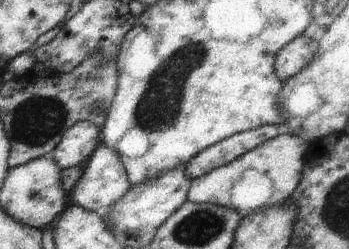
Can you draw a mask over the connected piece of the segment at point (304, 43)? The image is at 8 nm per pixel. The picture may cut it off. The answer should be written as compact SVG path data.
M297 36L276 55L274 70L276 76L286 82L296 76L312 59L318 50L318 38Z

